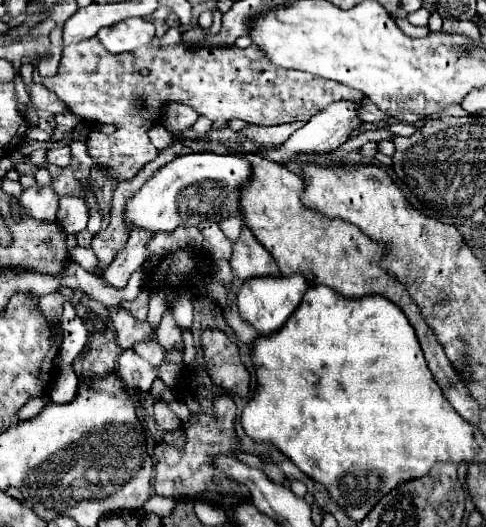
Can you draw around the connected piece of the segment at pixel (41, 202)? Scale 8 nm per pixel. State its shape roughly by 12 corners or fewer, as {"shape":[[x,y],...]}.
{"shape":[[28,187],[20,197],[30,217],[56,221],[52,187]]}

